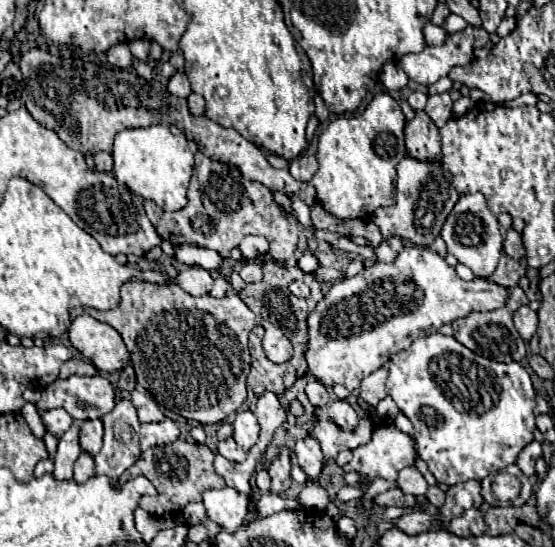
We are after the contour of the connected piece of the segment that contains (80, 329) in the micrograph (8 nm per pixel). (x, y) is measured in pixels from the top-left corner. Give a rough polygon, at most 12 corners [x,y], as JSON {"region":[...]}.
{"region":[[90,314],[76,316],[72,346],[98,370],[130,362],[122,336]]}

